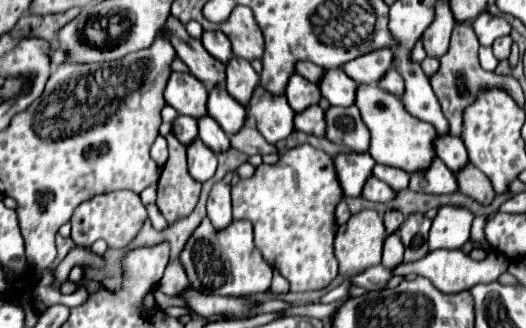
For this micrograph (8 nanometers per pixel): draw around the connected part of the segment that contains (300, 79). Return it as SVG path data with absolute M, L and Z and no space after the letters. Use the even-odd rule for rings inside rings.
M294 74L286 88L286 98L294 112L304 112L306 108L318 104L322 100L318 84L310 84L304 76Z

